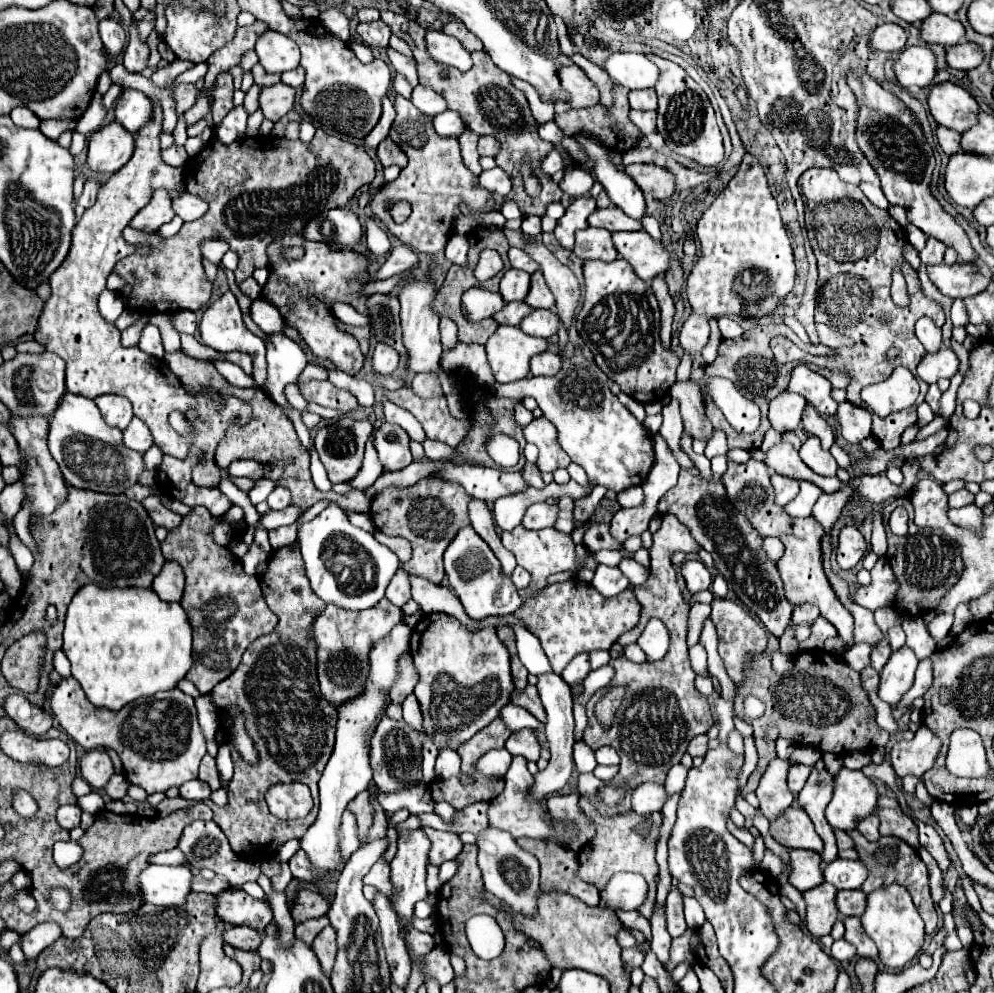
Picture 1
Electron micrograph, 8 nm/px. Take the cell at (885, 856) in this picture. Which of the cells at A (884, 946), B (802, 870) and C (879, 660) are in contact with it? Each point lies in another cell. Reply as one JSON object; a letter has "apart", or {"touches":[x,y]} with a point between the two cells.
{"A":{"touches":[910,897]},"B":"apart","C":"apart"}

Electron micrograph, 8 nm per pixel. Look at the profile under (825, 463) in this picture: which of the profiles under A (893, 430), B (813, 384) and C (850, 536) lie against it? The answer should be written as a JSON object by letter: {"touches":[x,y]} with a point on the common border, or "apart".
{"A":"apart","B":"apart","C":"apart"}

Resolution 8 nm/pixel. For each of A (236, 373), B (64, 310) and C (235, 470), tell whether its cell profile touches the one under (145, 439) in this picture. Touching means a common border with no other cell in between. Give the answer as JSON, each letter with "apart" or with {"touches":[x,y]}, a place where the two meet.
{"A":"apart","B":{"touches":[147,426]},"C":"apart"}

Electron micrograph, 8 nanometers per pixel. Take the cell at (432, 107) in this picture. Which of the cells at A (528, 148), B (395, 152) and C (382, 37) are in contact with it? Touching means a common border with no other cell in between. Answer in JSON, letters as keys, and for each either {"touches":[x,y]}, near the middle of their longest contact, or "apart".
{"A":{"touches":[436,93]},"B":"apart","C":"apart"}

